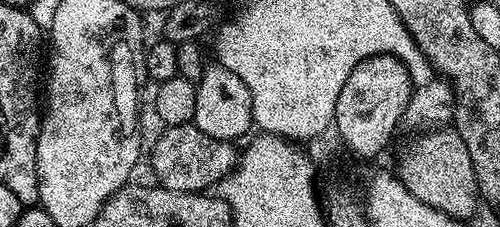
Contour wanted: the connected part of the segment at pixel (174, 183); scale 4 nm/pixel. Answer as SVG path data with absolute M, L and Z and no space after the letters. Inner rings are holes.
M195 122L177 127L167 126L150 152L153 171L157 175L157 184L171 191L207 192L215 188L220 180L230 174L236 165L238 151L229 140L206 137Z

